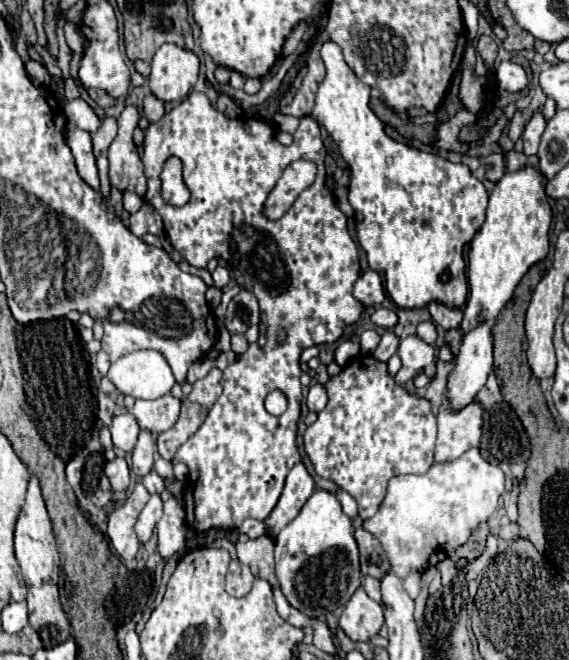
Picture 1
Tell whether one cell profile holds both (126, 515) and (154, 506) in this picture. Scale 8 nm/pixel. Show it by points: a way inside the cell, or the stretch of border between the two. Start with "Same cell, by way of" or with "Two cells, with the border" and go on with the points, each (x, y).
Two cells, with the border (141, 544), (134, 527), (141, 510), (144, 509), (149, 500)

